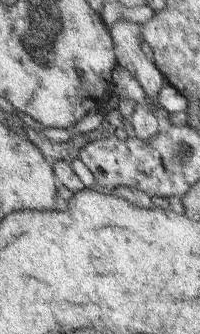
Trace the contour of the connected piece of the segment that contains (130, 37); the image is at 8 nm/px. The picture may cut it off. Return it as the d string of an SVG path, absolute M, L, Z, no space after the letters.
M119 19L111 26L119 64L130 70L144 93L155 103L165 80L147 54L141 50L142 32L135 22Z

